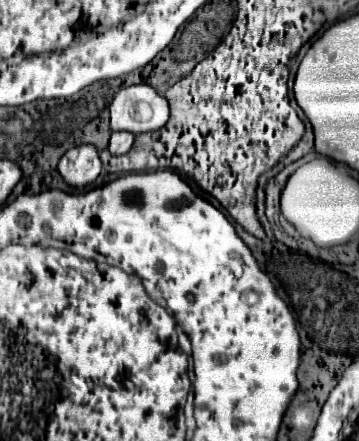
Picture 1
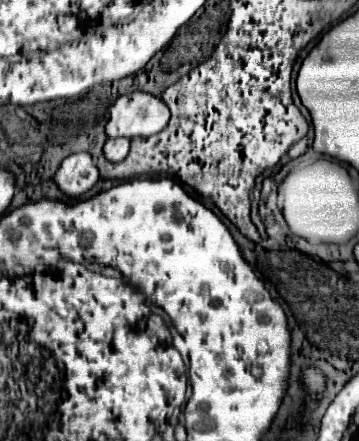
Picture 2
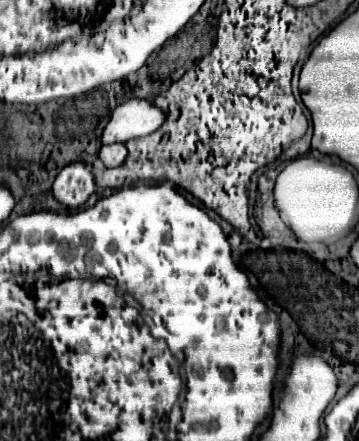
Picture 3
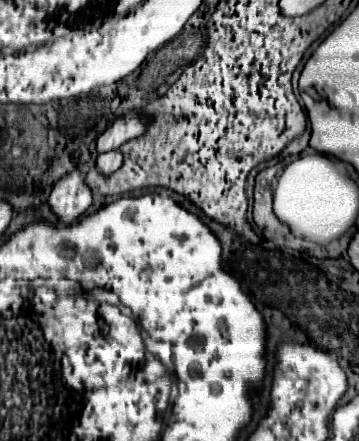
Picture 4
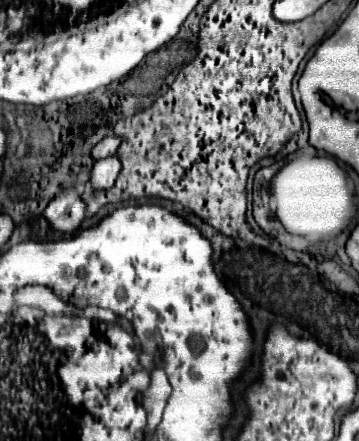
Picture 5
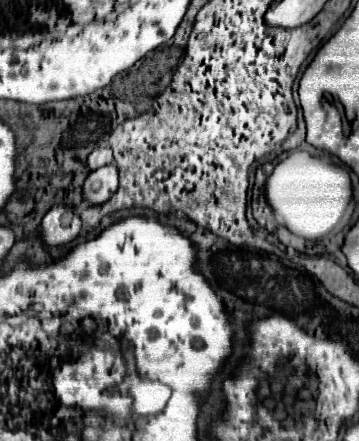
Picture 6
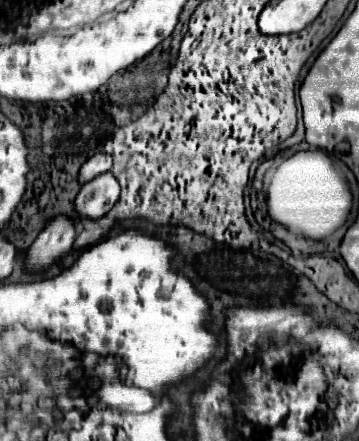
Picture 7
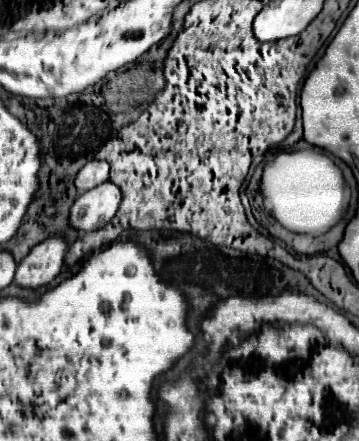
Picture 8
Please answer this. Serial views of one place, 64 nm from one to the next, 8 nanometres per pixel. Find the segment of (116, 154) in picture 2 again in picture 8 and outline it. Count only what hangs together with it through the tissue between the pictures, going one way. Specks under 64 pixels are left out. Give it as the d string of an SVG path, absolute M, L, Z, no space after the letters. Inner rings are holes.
M106 180L76 198L74 206L70 208L70 222L78 230L102 228L116 214L120 200L120 188Z

